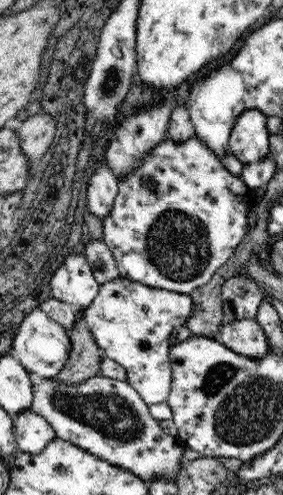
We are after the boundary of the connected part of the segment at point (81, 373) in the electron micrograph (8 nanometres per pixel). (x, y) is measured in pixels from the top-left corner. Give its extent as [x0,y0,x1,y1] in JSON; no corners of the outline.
[54,309,103,385]

